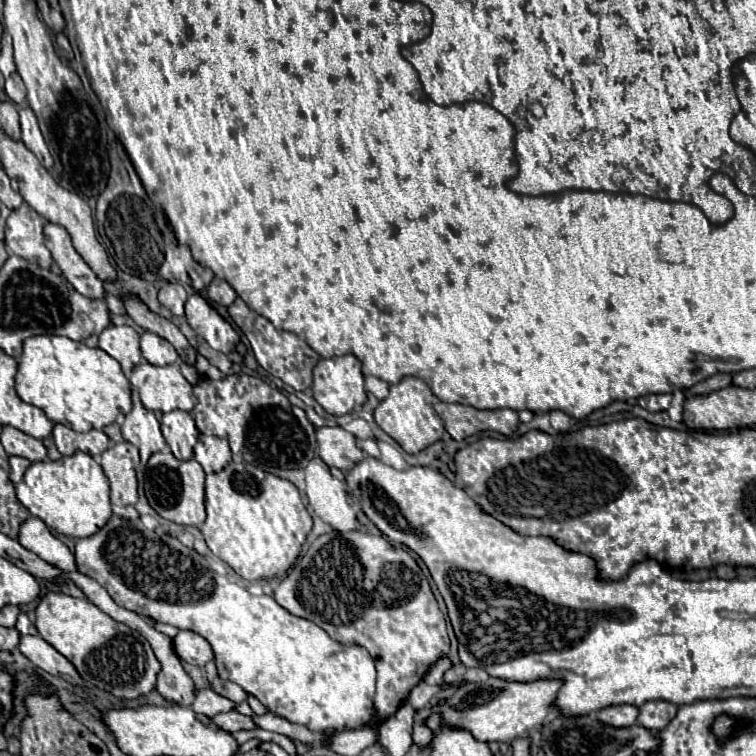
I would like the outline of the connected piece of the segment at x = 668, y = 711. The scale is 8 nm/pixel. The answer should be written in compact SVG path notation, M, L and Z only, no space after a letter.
M648 701L640 707L640 717L638 723L646 725L648 729L664 729L678 713L678 705L670 703L670 701Z

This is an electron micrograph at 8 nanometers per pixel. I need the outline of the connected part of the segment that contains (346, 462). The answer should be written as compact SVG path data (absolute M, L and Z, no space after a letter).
M322 427L316 435L318 455L328 467L336 467L348 473L356 463L360 463L366 457L362 449L358 449L354 435L350 435L342 427Z

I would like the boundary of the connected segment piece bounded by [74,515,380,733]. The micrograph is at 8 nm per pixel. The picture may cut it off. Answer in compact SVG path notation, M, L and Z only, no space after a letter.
M112 515L96 535L76 541L74 555L78 571L96 579L120 607L202 635L212 645L218 675L238 683L274 715L304 725L316 733L342 733L362 727L378 731L380 725L376 725L374 707L376 669L364 647L342 645L316 623L288 613L274 597L250 595L244 587L228 581L224 575L208 571L206 559L182 545L176 537L160 537L156 531L146 529L140 519L126 521Z

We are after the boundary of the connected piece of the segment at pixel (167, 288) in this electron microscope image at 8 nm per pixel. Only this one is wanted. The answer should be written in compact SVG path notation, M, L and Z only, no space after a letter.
M166 283L160 293L158 299L164 307L168 307L174 315L184 315L184 303L188 299L188 293L184 291L184 287L180 283Z

